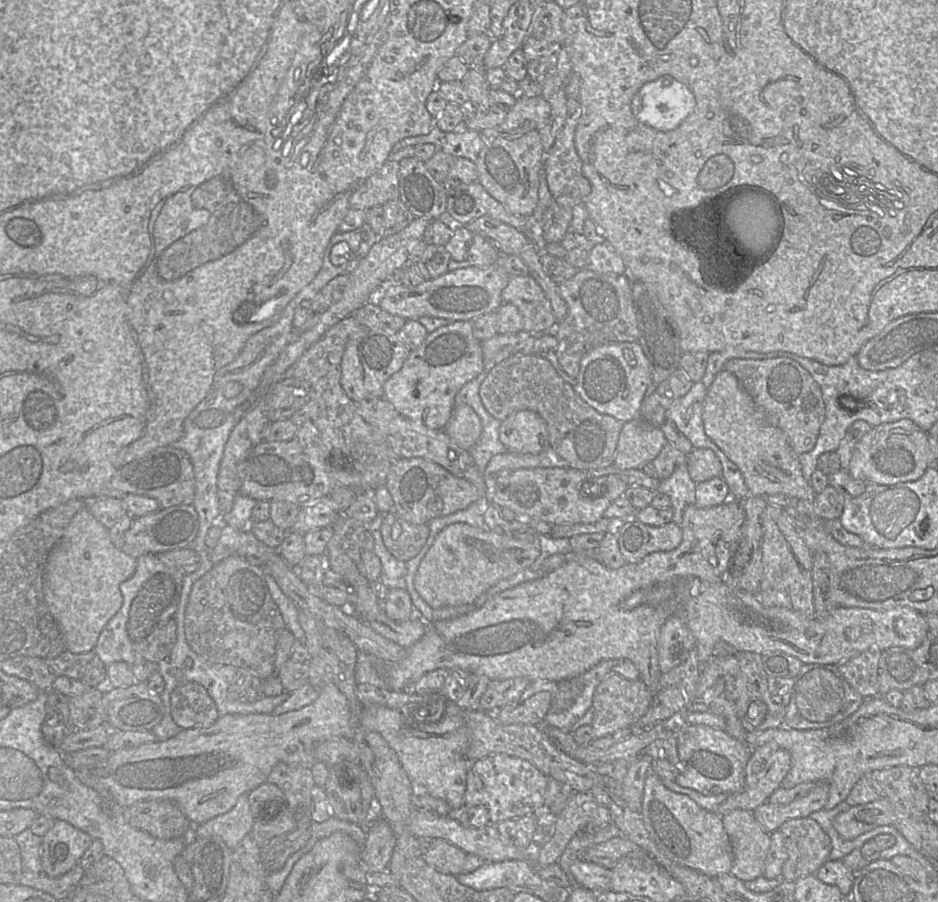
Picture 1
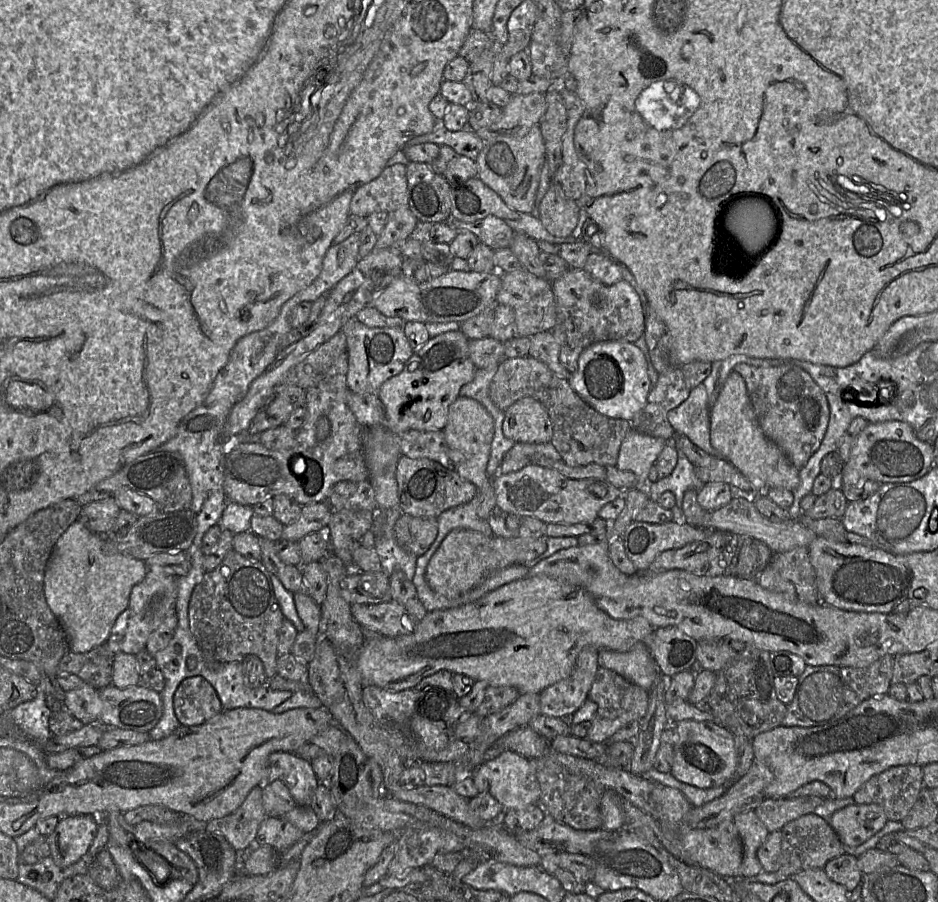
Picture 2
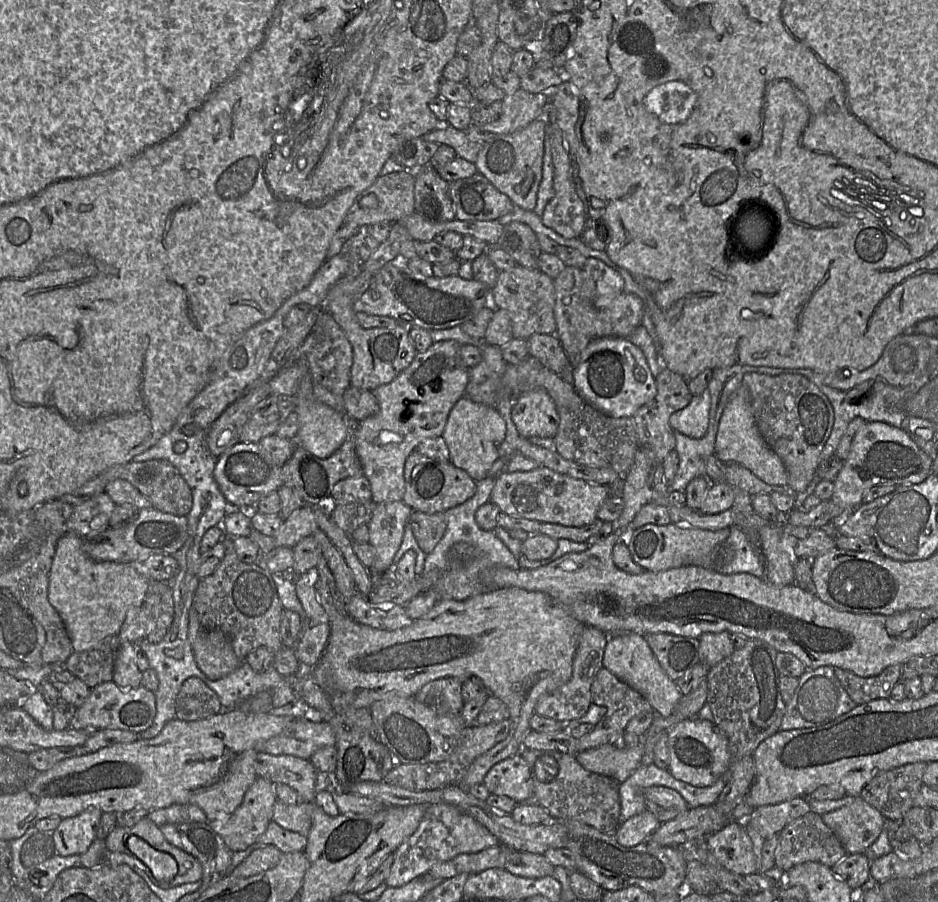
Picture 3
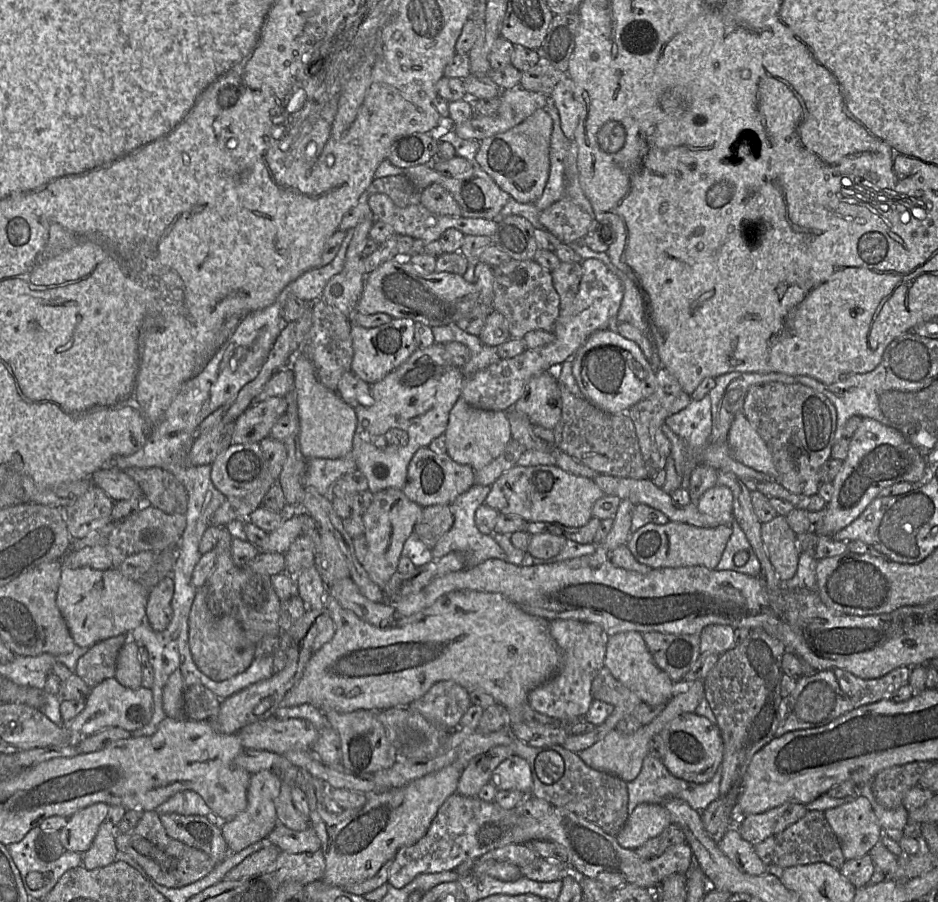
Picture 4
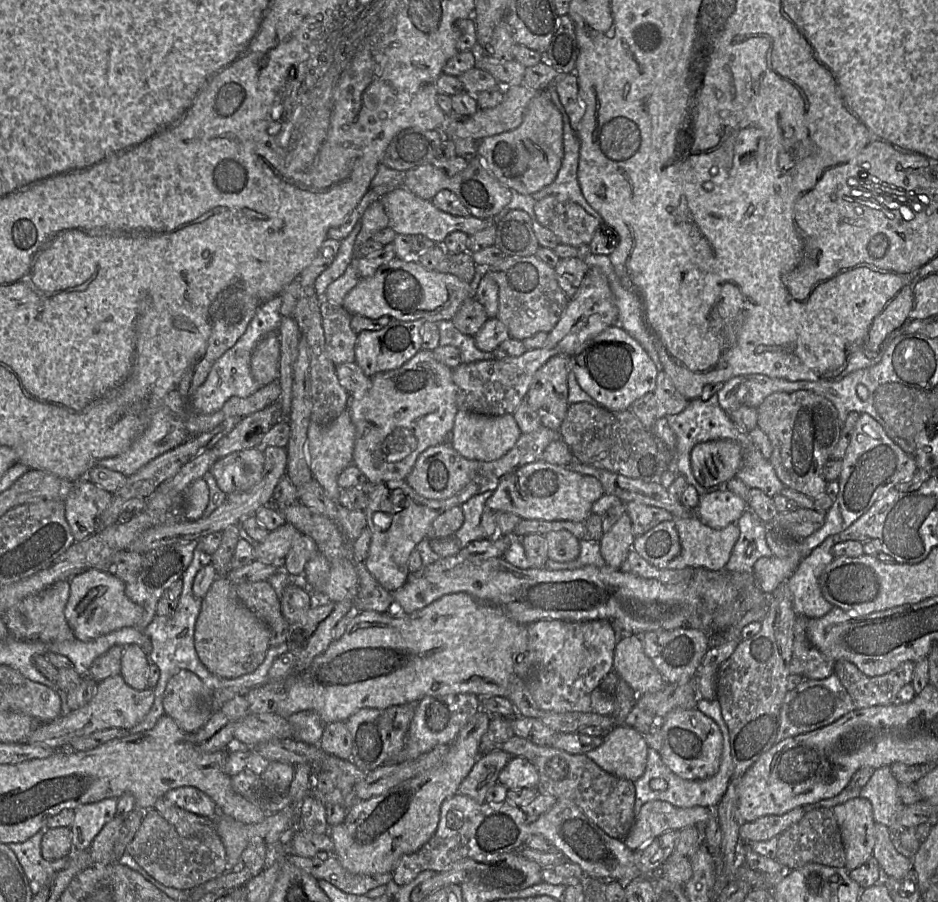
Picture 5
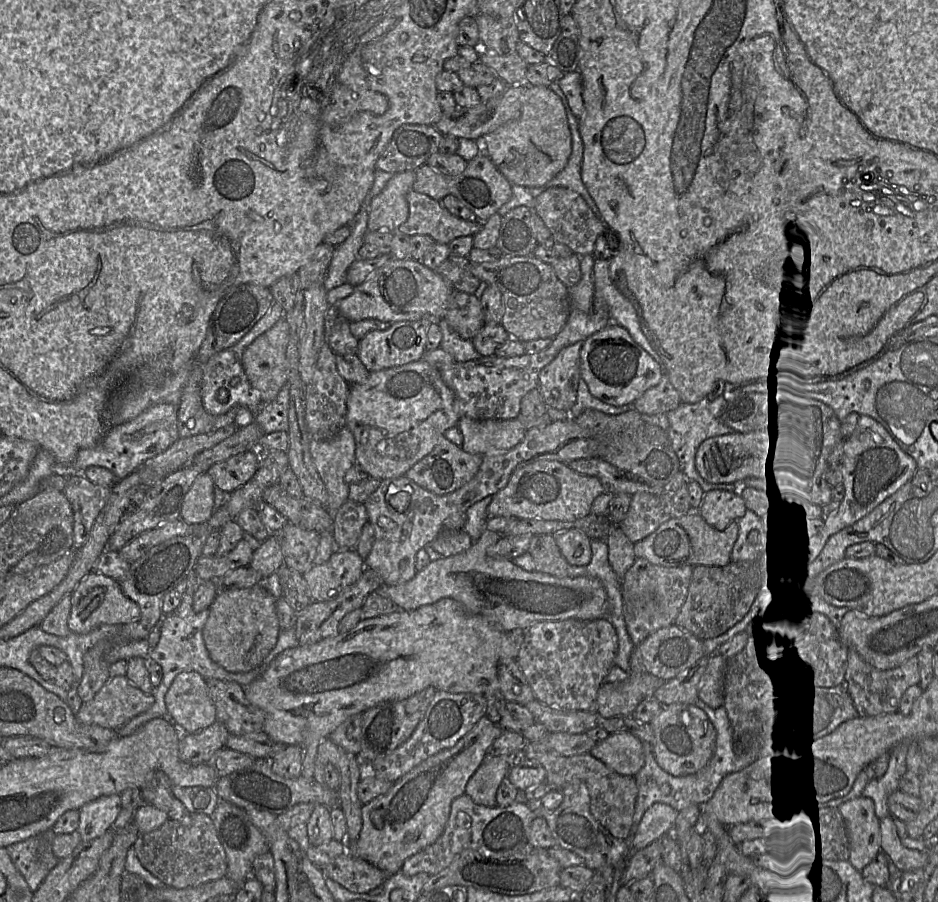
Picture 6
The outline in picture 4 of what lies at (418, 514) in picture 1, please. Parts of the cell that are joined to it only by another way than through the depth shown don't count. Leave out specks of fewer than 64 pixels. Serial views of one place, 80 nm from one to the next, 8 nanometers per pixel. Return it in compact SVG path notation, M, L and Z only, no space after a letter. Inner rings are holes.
M428 447L419 448L413 455L403 491L406 497L423 508L450 505L475 484L475 470L455 462L447 453L436 453Z

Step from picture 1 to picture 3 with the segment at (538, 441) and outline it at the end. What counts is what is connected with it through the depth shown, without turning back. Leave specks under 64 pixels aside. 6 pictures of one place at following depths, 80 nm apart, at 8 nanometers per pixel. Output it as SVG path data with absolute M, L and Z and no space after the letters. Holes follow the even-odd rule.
M535 388L518 396L513 402L511 419L520 436L554 438L559 415L553 399L542 388Z

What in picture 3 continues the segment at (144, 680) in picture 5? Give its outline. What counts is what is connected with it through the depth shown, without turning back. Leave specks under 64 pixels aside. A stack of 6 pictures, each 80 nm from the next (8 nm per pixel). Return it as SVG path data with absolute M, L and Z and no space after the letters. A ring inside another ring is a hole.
M122 643L116 654L113 681L122 689L142 685L143 673L137 666L137 652L136 644Z

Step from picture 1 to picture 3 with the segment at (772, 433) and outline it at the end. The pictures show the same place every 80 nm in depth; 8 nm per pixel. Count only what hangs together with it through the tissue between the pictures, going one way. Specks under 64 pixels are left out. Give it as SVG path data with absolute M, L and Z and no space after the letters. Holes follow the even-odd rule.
M744 383L733 394L723 410L716 434L714 453L723 463L740 464L767 484L787 486L788 474L786 468L758 430L751 409L750 393Z

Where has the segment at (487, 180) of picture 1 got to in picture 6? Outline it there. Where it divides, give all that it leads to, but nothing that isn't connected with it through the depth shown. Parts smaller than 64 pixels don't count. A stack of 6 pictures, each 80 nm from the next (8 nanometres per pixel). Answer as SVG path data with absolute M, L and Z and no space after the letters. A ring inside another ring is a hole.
M527 85L519 118L503 124L476 141L511 185L525 188L541 187L552 180L563 170L572 151L572 135L562 100L547 86Z

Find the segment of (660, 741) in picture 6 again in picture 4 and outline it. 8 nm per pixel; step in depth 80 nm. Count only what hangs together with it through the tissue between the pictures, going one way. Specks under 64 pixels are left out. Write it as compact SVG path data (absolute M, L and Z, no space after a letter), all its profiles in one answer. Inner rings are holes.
M696 712L684 713L671 720L660 733L665 742L662 761L673 776L694 783L706 783L713 778L724 757L723 738L717 723Z

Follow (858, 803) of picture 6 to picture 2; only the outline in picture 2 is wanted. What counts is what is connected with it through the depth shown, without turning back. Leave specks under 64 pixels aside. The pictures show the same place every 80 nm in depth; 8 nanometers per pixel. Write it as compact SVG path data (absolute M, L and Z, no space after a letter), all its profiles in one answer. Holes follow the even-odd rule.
M853 803L835 812L829 825L844 846L854 848L879 832L888 821L881 806Z

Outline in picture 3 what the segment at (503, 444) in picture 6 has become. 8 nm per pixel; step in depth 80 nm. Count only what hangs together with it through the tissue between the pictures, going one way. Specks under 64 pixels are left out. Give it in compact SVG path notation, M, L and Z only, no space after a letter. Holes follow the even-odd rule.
M463 396L451 409L441 436L449 449L450 461L478 482L490 475L493 463L499 458L499 447L505 439L506 428L506 422L495 407Z

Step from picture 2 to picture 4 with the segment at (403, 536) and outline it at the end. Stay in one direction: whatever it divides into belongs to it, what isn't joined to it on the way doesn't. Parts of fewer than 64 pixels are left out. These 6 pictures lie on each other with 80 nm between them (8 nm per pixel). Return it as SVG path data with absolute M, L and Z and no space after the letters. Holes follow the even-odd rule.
M435 505L423 509L414 530L427 546L434 548L453 524L454 515L450 505Z

